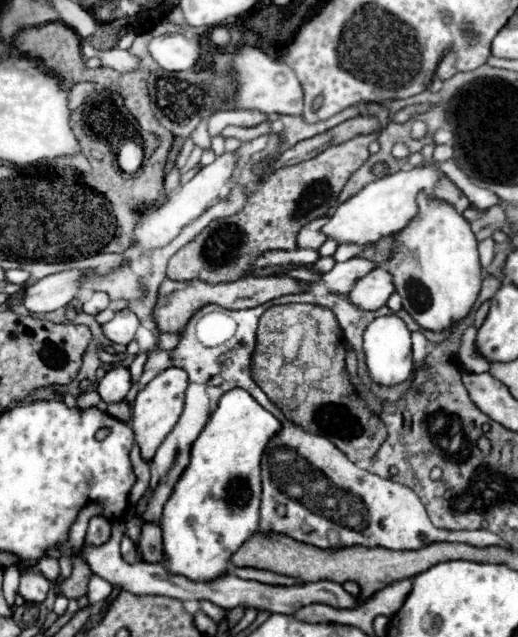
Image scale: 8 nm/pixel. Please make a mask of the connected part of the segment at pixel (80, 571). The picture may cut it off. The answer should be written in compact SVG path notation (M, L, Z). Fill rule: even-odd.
M76 554L74 556L74 572L72 572L72 576L60 584L62 596L66 596L66 598L80 598L80 596L84 596L90 576L92 576L92 570L86 564L84 556Z

